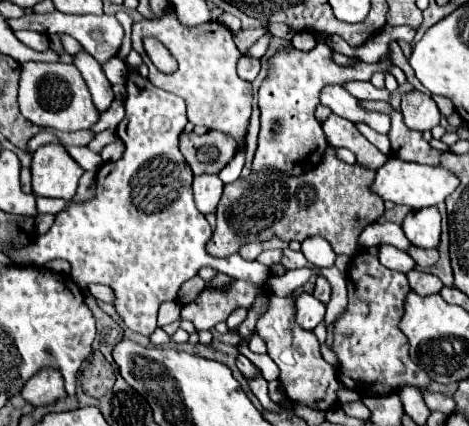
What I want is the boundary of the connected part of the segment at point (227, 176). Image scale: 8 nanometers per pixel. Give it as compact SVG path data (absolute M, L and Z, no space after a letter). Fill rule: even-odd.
M237 151L235 157L221 169L219 179L221 179L223 183L233 183L233 181L237 181L237 179L239 179L239 173L241 173L241 169L243 169L243 163L245 163L243 151Z

